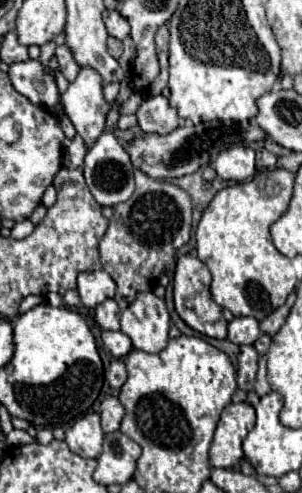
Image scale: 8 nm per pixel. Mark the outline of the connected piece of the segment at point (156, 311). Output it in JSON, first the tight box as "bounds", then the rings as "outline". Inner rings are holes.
{"bounds":[120,292,170,354],"outline":[[[144,292],[138,294],[129,308],[133,314],[130,310],[122,312],[120,324],[122,332],[132,340],[132,346],[150,354],[164,350],[168,344],[170,328],[170,314],[164,300],[154,296],[152,292]]]}

